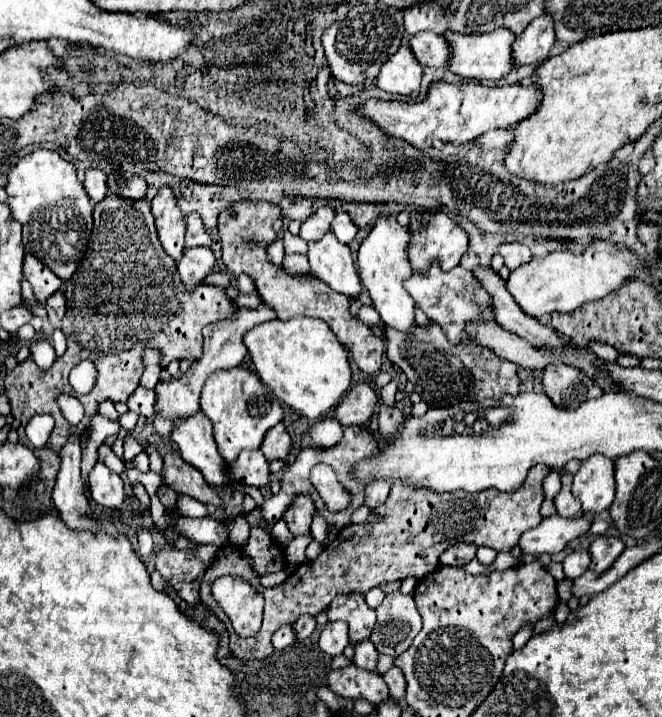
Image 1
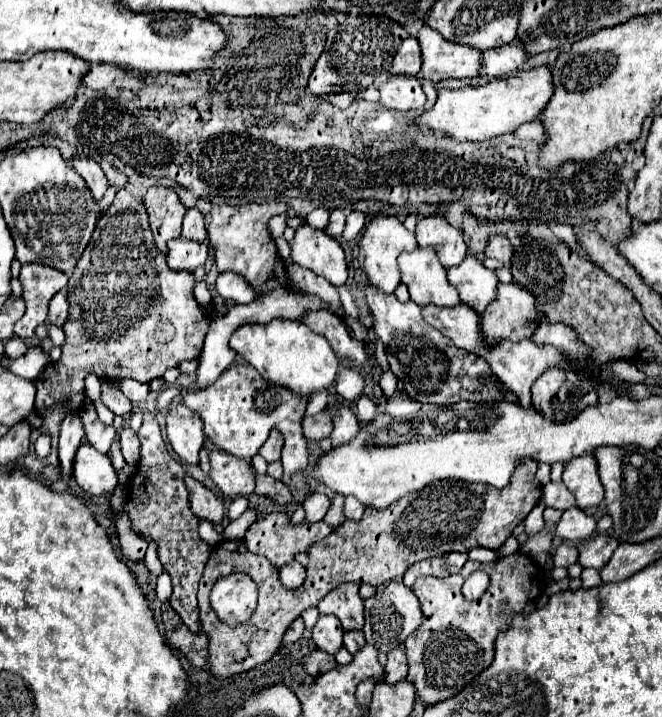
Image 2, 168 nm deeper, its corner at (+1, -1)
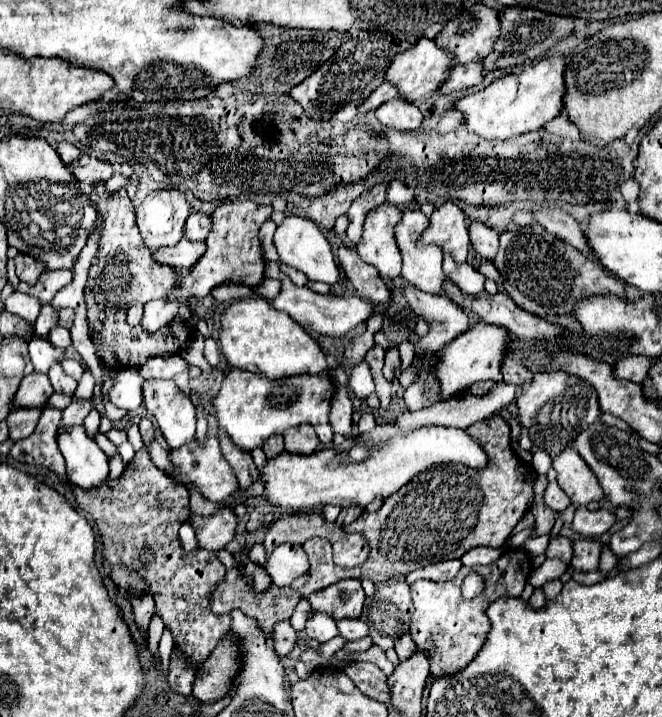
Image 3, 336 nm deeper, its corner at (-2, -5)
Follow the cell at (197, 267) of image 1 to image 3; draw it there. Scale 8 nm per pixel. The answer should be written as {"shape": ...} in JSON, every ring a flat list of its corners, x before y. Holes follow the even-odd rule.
{"shape":[[182,238,176,246,166,246,154,252,154,260,172,268,190,270,206,252,206,242,190,242]]}

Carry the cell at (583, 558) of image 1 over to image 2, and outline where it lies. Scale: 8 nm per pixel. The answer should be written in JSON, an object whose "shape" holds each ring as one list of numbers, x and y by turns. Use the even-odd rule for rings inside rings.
{"shape":[[563,542,563,544,555,550,555,554,553,554,553,564,567,568,567,566,571,566,571,564,577,562,577,556,579,556,579,554,577,554,577,546,571,544,571,542]]}

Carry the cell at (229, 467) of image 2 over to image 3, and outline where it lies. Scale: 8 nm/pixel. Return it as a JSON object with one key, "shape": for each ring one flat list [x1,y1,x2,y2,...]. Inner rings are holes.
{"shape":[[214,430,208,432,208,440,202,446,198,446,198,442,192,442,192,444,184,444,184,448,178,448,178,450,172,450,170,452,170,460,172,464,178,468,178,472,174,474,174,480,178,482,192,482,206,500,210,502,222,502,226,500,228,496,236,494,240,490,238,486,238,478,236,474,232,472,232,468,228,466,228,462,224,460,222,452,220,452,220,444,218,444,218,436]]}

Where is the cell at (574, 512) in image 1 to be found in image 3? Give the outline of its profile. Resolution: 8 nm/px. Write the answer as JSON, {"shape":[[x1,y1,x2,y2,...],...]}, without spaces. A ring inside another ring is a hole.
{"shape":[[550,482,544,490,544,504,548,508,552,508,554,512,562,512,570,506,570,500,568,496,564,494,564,490,560,490,560,486,556,482]]}

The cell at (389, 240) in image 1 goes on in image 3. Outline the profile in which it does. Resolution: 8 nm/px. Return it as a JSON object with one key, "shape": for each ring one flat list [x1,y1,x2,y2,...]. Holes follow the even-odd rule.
{"shape":[[382,204,368,212,362,238,356,246,364,262,378,268,384,280,394,280,400,276,400,250,394,238,394,228,402,220,402,212,394,204]]}

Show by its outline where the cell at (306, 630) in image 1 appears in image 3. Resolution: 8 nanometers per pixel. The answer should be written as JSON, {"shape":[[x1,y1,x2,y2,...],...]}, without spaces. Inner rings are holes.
{"shape":[[284,620,284,622,276,624,272,640,274,640,274,650,280,656,288,656,296,644,296,630,292,628,292,624,288,620]]}

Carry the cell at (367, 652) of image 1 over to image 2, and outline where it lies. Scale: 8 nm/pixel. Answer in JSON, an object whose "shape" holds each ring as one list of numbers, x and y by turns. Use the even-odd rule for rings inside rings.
{"shape":[[357,630,357,632,345,632,343,634,343,646,351,654,355,654,361,646,365,646,365,636,361,636,361,630]]}

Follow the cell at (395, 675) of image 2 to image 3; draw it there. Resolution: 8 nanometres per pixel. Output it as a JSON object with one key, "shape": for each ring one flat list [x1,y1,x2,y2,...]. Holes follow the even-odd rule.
{"shape":[[402,636,400,640,396,640,396,648,394,650,398,654,398,660,404,662,416,652,416,644,414,644,414,640,410,636]]}

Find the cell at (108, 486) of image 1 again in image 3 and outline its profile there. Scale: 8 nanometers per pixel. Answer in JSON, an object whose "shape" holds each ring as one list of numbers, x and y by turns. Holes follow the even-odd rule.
{"shape":[[84,426,62,430,58,434,58,446,66,460,66,476,70,484,90,490,108,480,108,456,86,436]]}

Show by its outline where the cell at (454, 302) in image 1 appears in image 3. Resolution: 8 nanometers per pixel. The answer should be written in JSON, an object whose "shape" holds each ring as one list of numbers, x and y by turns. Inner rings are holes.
{"shape":[[406,210,402,216,402,222,396,226,396,242,402,252,402,278,428,294,442,294,444,288,444,272,442,272,442,252,434,244,424,244,420,242,420,232,428,226,428,218,420,210]]}

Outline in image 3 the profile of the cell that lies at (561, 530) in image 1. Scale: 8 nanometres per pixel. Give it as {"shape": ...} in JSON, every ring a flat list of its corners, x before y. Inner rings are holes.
{"shape":[[576,508,574,520,572,520,572,530,580,534,582,538,598,538,604,532,610,530,610,526,616,522,616,516,604,508,598,512,590,512,588,508]]}

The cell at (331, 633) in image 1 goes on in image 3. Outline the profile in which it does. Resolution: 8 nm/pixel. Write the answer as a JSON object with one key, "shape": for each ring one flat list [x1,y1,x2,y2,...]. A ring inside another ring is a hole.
{"shape":[[312,612,310,620,306,622,306,634,318,642,328,642,338,636,338,626,332,616,322,612]]}

